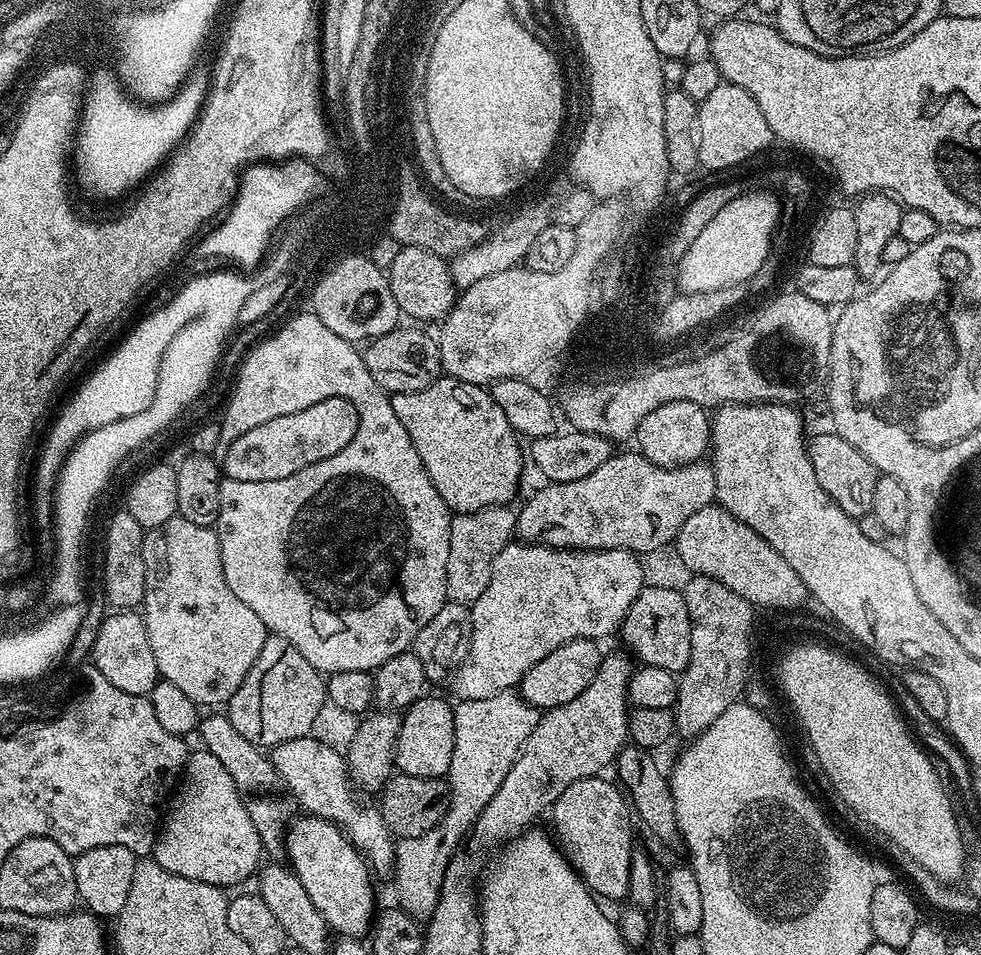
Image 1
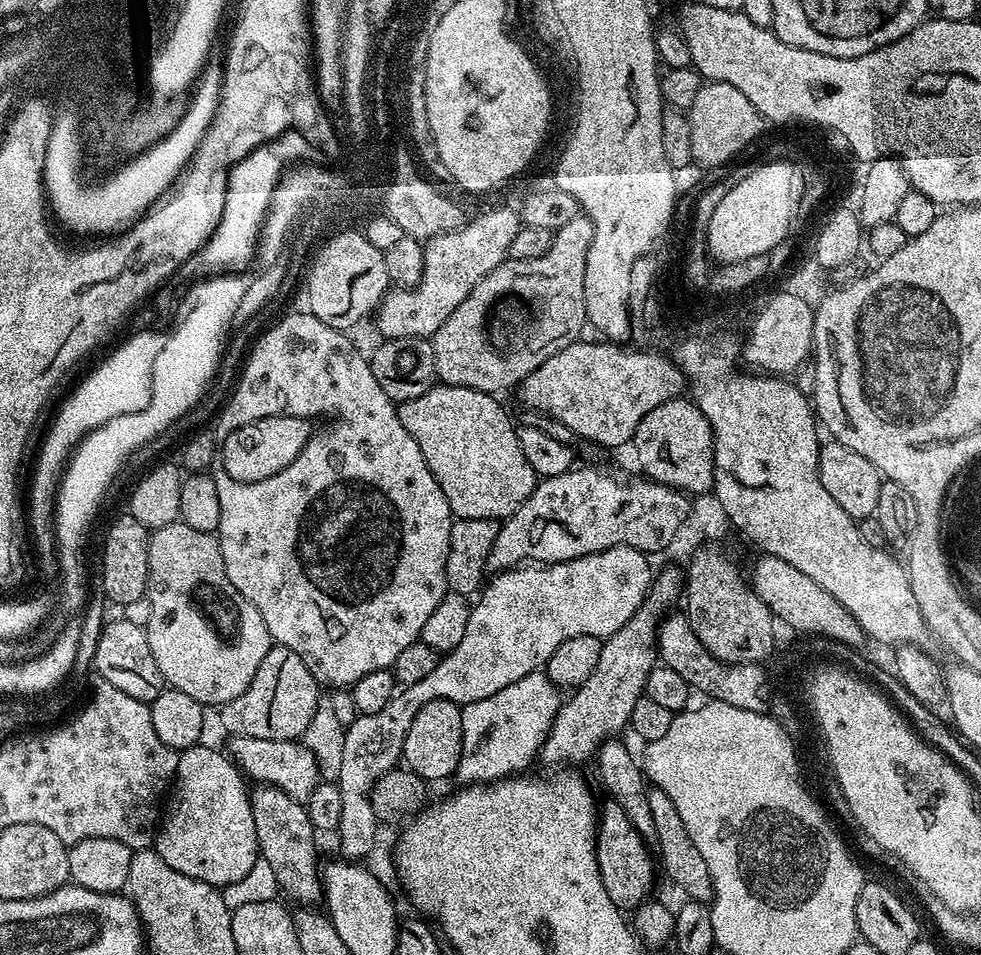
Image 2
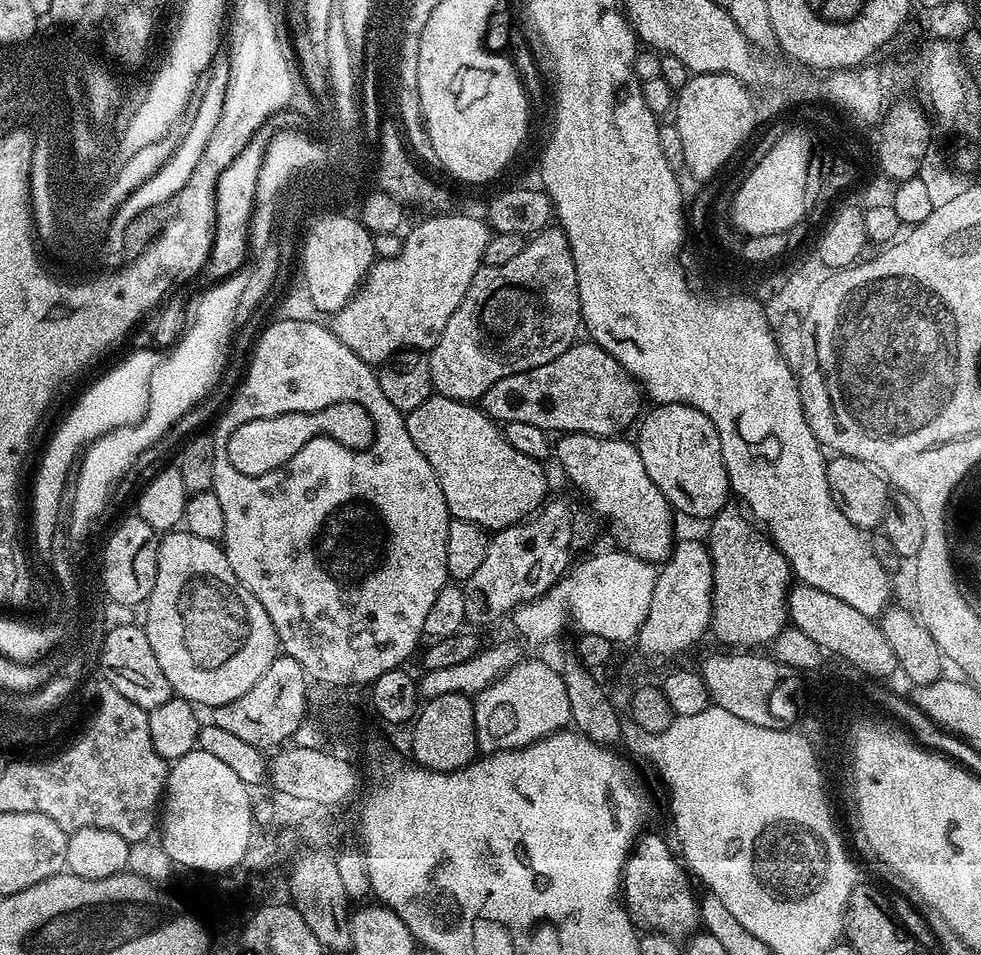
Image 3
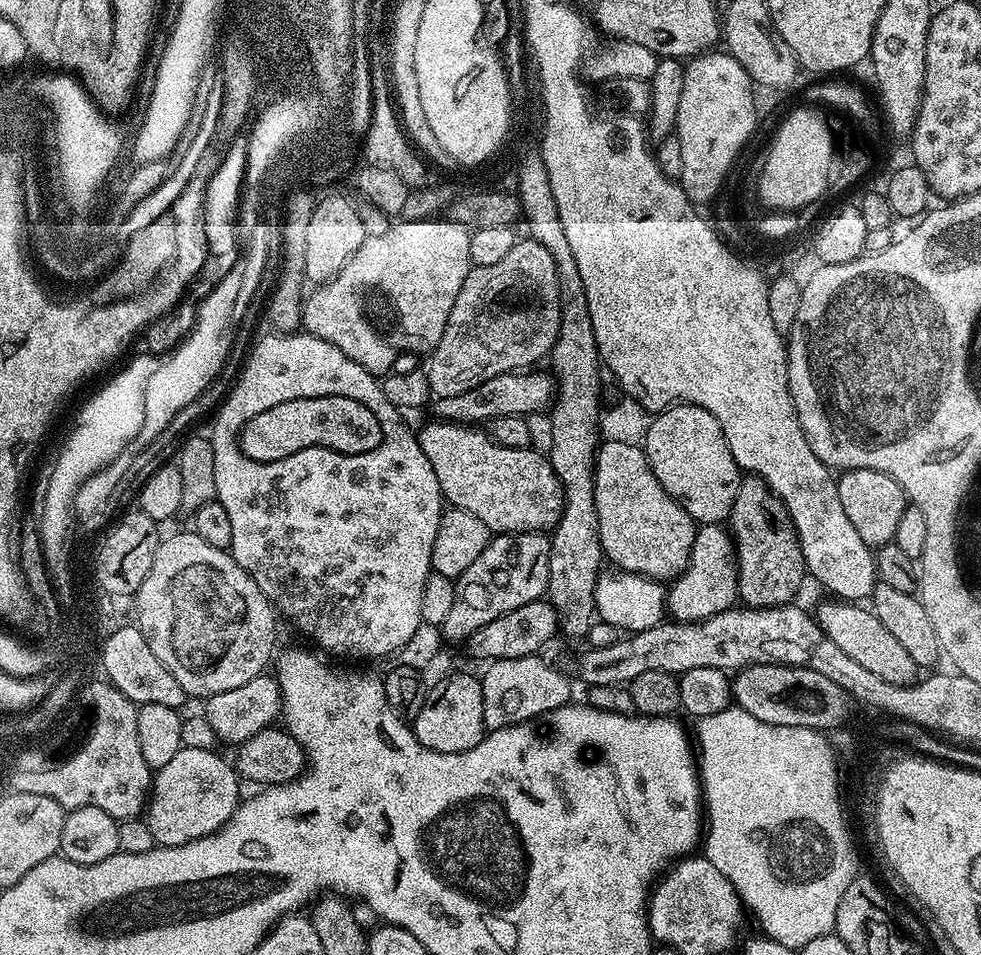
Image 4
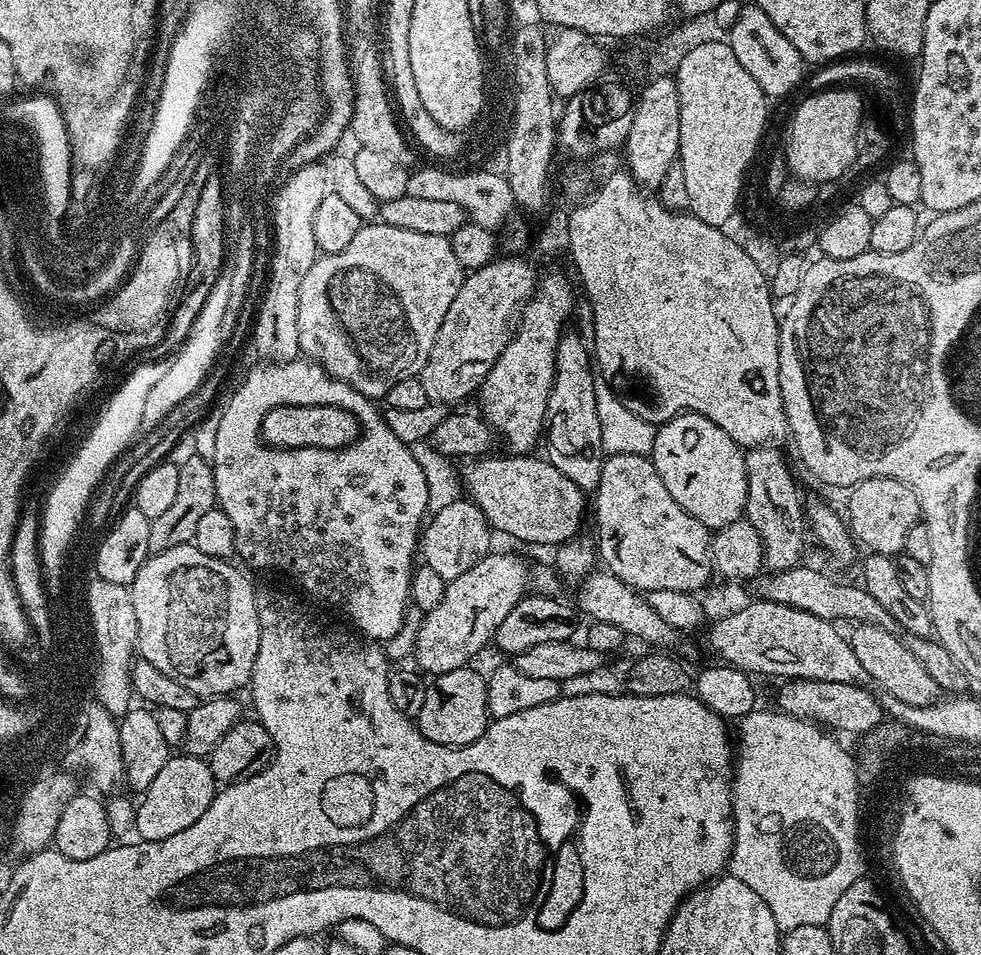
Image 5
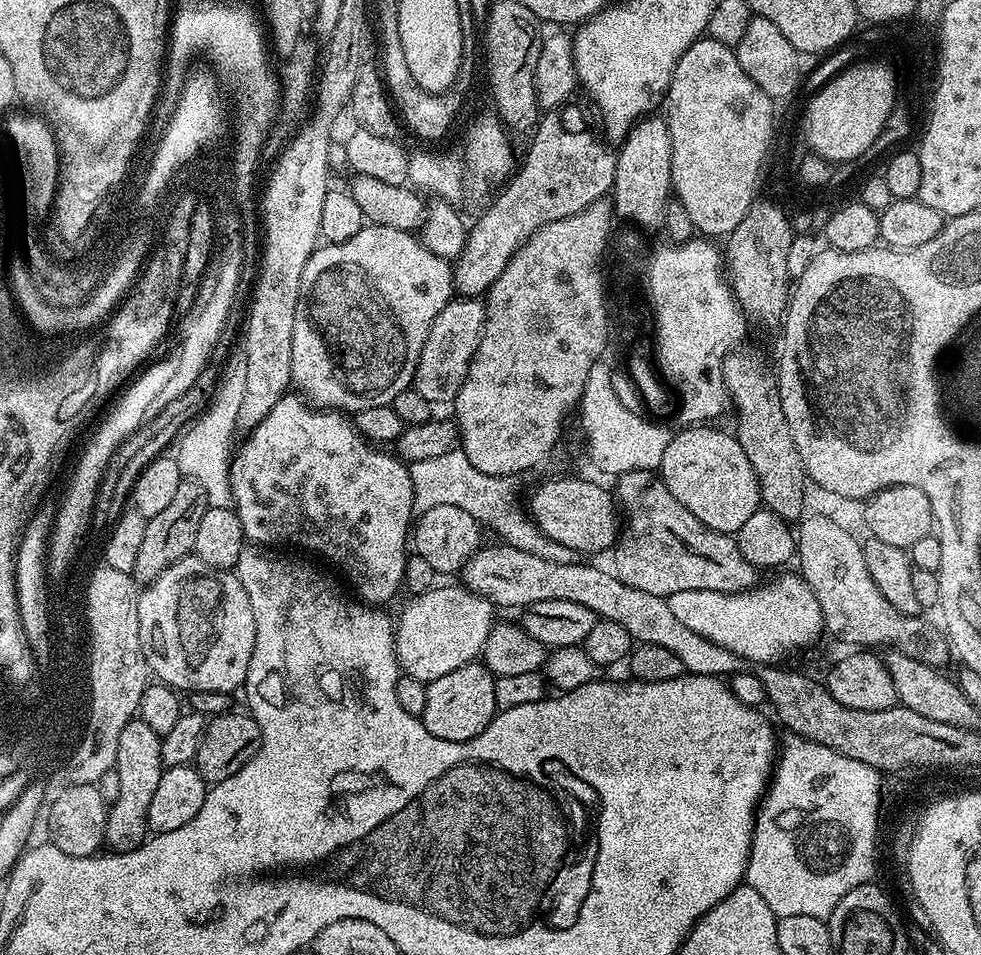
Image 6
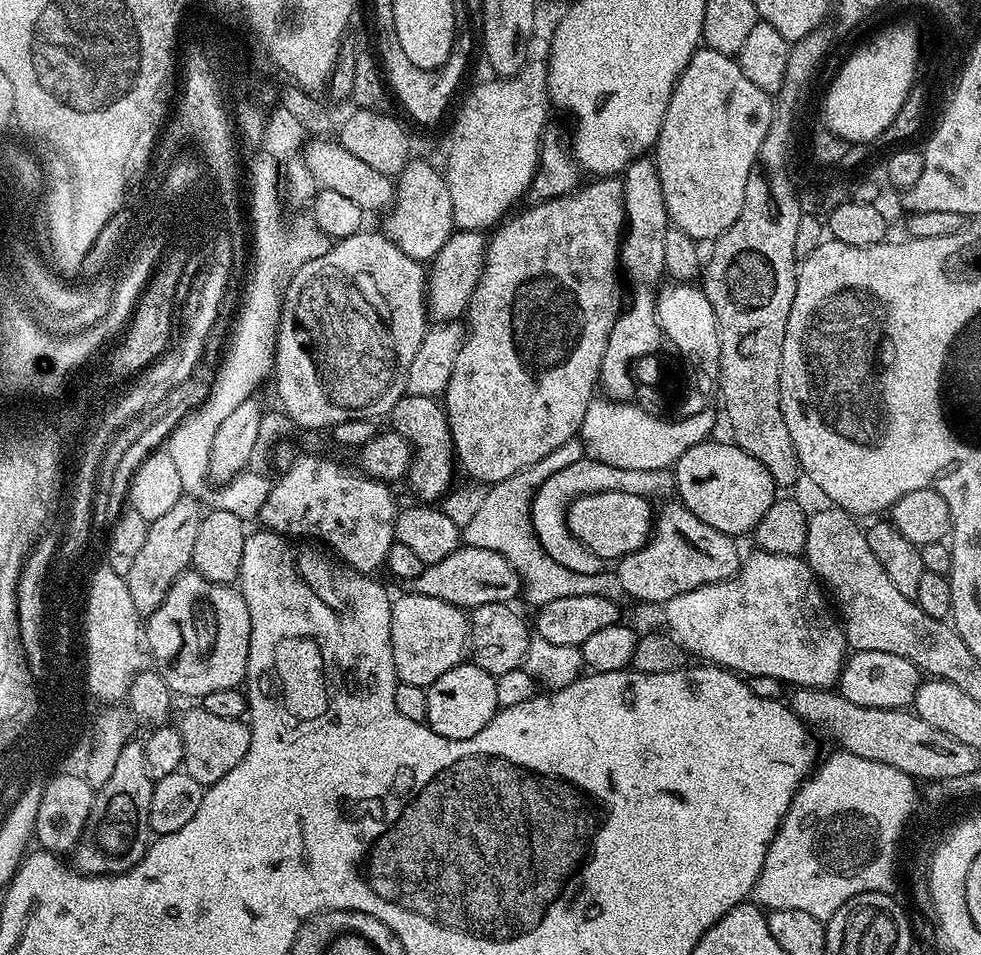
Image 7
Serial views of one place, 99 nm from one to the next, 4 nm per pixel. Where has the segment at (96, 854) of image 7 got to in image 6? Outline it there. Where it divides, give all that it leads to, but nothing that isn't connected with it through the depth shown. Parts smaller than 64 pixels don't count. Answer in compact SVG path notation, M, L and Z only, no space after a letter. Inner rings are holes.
M134 718L126 726L122 726L122 734L118 734L118 754L114 769L118 772L118 798L108 804L108 817L104 831L104 844L114 852L129 852L144 843L149 835L148 815L150 814L150 798L154 798L154 790L158 790L160 774L165 766L162 762L161 737L146 726L139 718Z

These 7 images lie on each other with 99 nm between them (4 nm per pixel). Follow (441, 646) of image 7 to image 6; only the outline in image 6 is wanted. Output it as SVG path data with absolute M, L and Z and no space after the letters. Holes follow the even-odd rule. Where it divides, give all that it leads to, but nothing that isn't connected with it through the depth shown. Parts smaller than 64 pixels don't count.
M459 583L456 584L448 584L445 588L434 586L428 592L413 595L412 601L401 610L400 620L398 616L394 624L394 635L396 637L396 661L400 663L403 675L425 682L437 680L442 678L442 674L450 674L450 670L458 670L458 666L473 663L483 653L486 638L497 619L497 609L486 597L479 596L477 592L472 592Z

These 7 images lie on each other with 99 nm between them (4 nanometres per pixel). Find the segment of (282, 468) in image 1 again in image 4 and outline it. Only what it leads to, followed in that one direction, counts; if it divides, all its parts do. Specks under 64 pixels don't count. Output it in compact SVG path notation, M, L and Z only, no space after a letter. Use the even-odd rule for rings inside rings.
M345 396L294 398L290 402L278 402L278 406L270 406L270 410L254 414L254 418L250 418L250 422L246 422L246 426L240 432L240 452L246 458L263 464L278 462L310 447L326 447L346 455L362 454L378 446L378 442L382 442L382 430L378 426L378 418L374 418L374 410L366 410L362 402Z

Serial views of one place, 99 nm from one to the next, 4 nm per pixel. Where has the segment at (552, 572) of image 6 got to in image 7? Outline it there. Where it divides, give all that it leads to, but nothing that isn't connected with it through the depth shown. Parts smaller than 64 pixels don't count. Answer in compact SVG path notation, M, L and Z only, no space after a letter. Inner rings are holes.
M461 546L454 550L454 554L446 554L446 558L442 558L442 562L434 562L433 564L425 564L424 568L412 579L410 582L411 591L417 592L418 594L426 594L426 598L442 598L442 602L450 602L454 606L465 610L471 610L478 606L486 606L487 604L507 604L515 601L515 596L519 597L522 592L522 583L519 574L516 572L514 566L510 564L502 556L502 554L495 553L493 550L479 549L477 546Z

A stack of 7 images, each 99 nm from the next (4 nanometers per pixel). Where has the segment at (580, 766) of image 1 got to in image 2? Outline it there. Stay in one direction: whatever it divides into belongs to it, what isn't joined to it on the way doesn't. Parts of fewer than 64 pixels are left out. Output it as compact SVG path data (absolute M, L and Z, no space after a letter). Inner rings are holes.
M666 568L657 573L642 606L625 626L604 640L594 674L590 674L590 678L561 703L548 737L540 748L541 761L552 764L548 766L560 766L565 762L580 766L576 764L591 761L606 740L613 739L623 728L629 727L634 705L640 696L645 695L650 670L658 664L659 618L666 610L663 608L674 603L679 592L681 595L683 586L681 569L679 572L676 568Z

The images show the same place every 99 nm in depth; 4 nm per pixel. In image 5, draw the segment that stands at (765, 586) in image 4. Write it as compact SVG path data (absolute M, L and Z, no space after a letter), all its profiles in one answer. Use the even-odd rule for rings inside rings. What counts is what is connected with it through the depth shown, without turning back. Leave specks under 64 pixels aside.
M761 446L745 451L748 498L744 511L746 519L755 526L764 540L765 565L781 572L801 563L804 532L806 536L806 504L805 501L800 501L800 488L792 477L792 468L778 449L776 446Z

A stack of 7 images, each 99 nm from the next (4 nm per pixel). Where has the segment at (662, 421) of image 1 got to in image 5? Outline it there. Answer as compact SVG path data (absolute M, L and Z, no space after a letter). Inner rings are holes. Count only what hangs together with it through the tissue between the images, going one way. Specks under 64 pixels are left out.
M681 412L667 417L668 421L657 427L654 446L650 453L650 459L654 470L658 470L658 478L662 478L666 490L670 490L670 498L686 510L698 522L702 522L709 530L717 530L730 526L730 522L741 519L745 515L744 507L748 498L748 475L746 474L746 462L744 461L745 449L722 430L722 426L714 426L710 418L706 418L697 412Z

